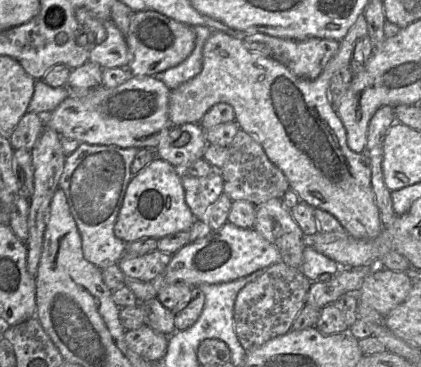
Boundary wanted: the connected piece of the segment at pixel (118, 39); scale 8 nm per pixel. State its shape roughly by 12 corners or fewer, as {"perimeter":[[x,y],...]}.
{"perimeter":[[111,20],[107,37],[93,46],[88,61],[102,69],[127,68],[125,37]]}

